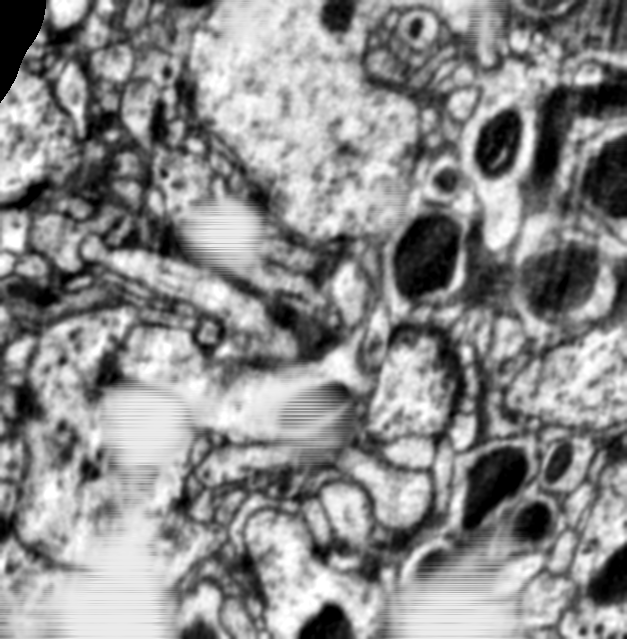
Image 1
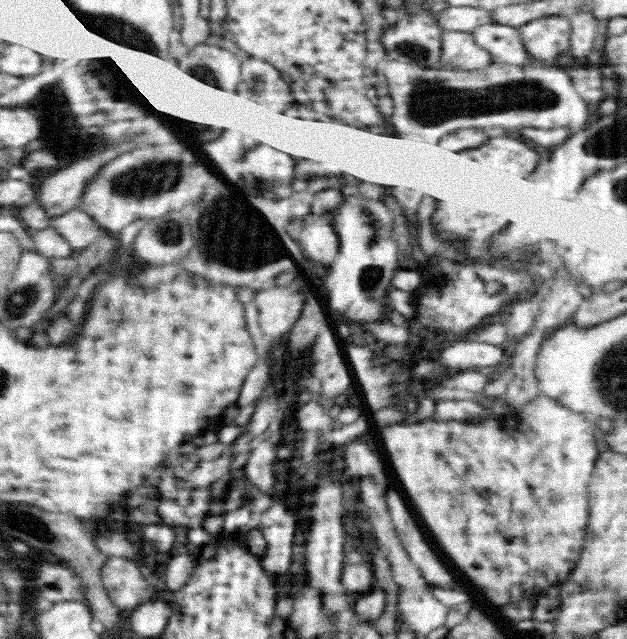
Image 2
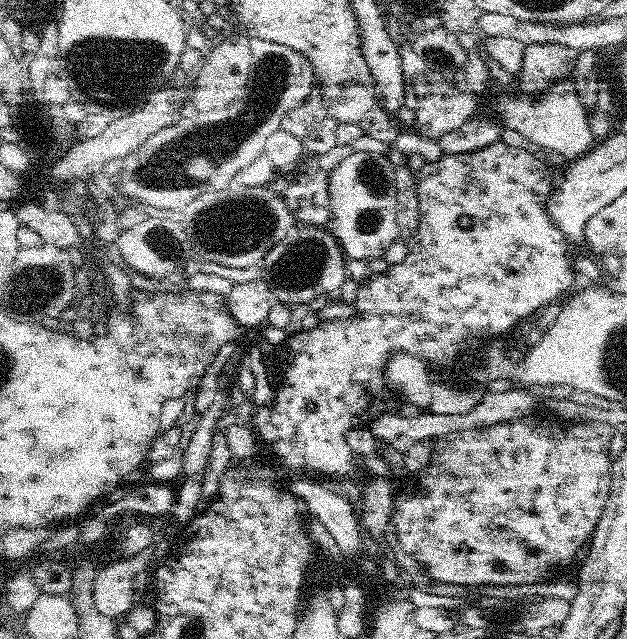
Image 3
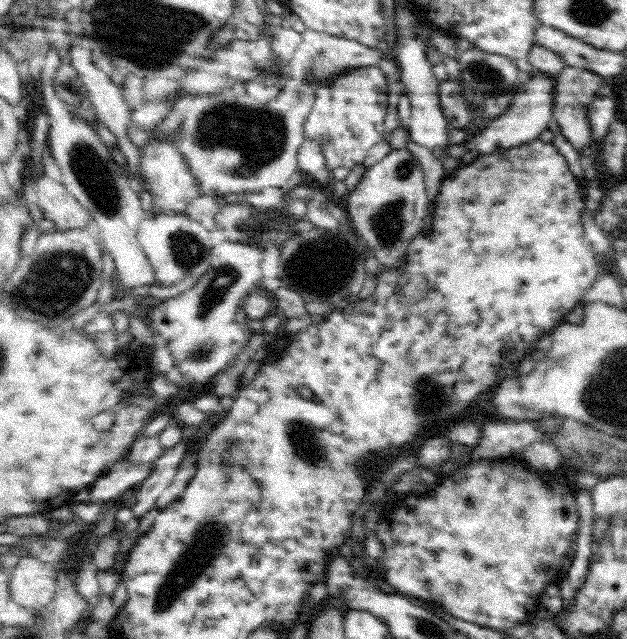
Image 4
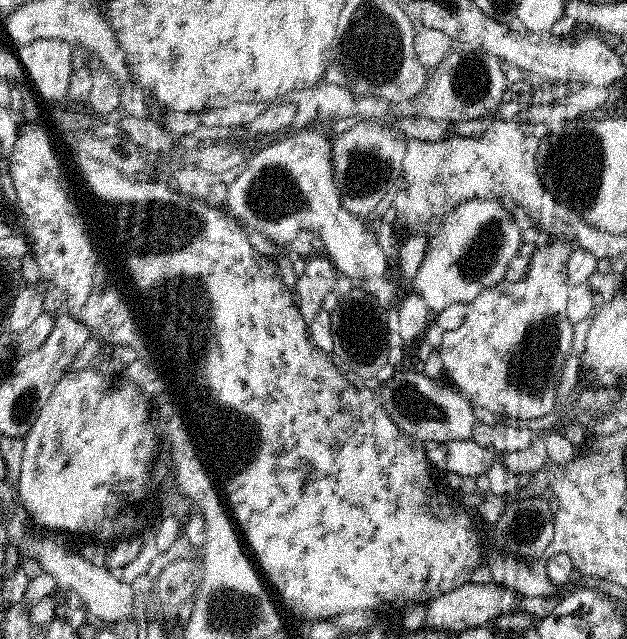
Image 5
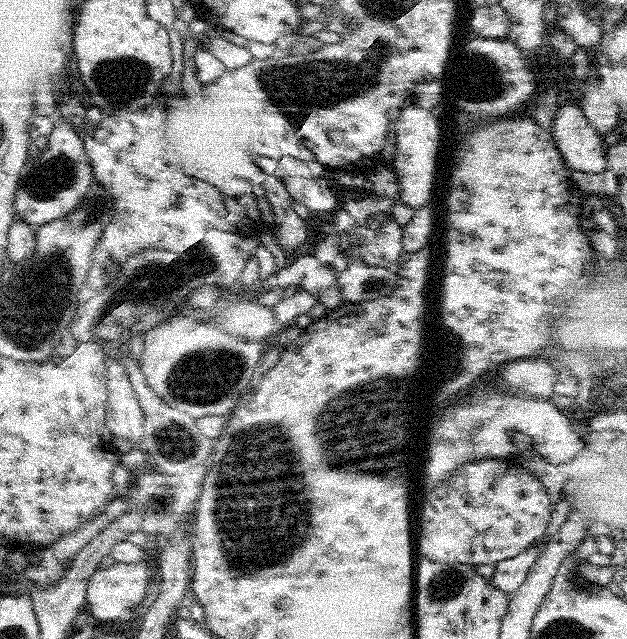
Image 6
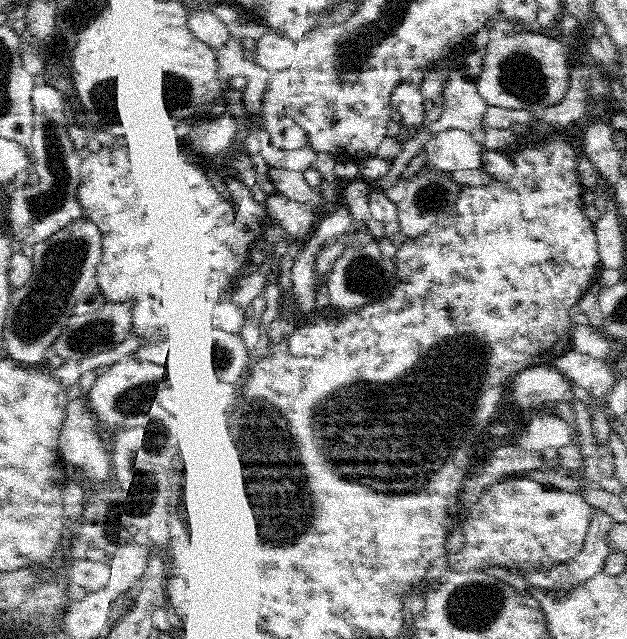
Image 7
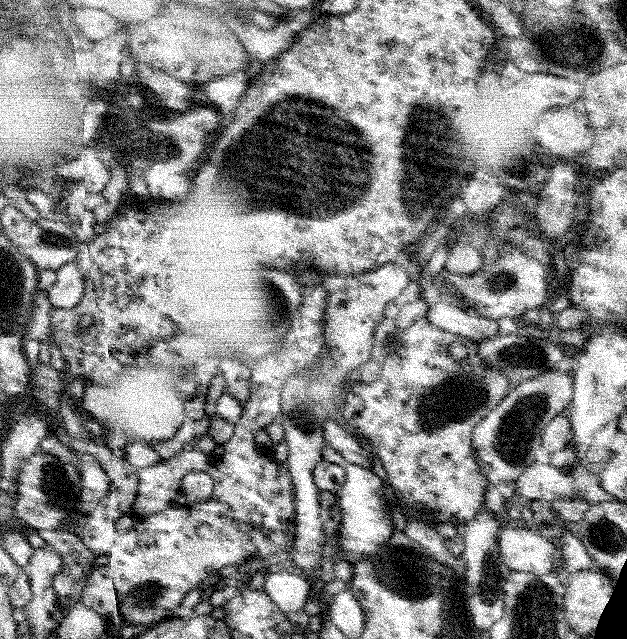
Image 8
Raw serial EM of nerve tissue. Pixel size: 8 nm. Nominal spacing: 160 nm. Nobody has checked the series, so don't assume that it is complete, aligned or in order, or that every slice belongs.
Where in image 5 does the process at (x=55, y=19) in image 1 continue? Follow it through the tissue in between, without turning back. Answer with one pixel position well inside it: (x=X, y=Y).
(x=45, y=63)

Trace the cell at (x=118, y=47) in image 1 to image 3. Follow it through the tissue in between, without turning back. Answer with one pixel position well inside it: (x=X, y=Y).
(x=113, y=593)

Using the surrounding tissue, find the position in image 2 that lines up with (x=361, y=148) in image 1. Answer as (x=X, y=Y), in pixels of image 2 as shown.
(x=146, y=330)

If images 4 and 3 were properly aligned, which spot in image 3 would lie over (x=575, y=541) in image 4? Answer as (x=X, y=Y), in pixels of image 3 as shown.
(x=599, y=496)

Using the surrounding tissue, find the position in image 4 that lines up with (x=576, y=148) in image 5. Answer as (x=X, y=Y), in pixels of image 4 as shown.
(x=129, y=29)

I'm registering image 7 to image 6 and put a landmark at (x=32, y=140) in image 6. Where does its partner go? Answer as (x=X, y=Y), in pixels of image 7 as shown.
(x=24, y=161)

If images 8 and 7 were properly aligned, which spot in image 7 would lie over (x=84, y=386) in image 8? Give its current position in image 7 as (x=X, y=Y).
(x=542, y=189)

